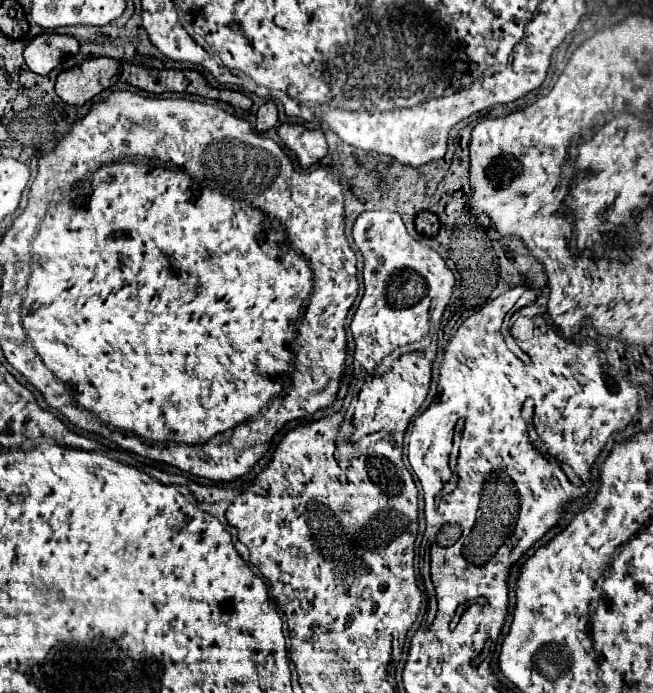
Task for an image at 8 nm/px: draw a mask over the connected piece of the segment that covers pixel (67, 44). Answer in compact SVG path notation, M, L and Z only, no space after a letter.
M41 34L31 40L31 44L25 48L23 56L27 66L35 74L49 74L55 66L61 64L65 56L77 54L79 42L73 36L61 36L61 34Z

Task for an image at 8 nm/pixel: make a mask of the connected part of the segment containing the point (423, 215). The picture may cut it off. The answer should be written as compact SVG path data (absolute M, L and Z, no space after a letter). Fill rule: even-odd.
M422 211L417 214L415 225L419 232L429 237L436 236L441 226L437 215L427 211Z

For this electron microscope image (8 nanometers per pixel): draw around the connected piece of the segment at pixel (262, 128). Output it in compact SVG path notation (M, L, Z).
M265 102L257 110L257 120L255 120L255 130L257 132L267 132L269 128L277 126L277 108L273 102Z

